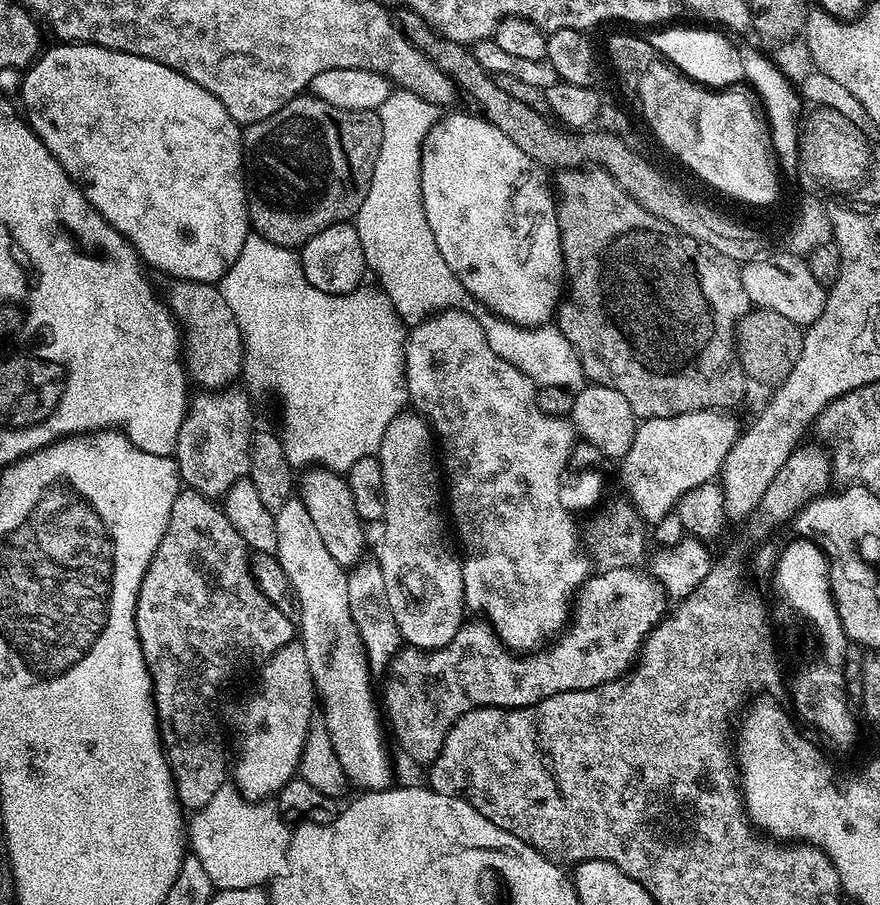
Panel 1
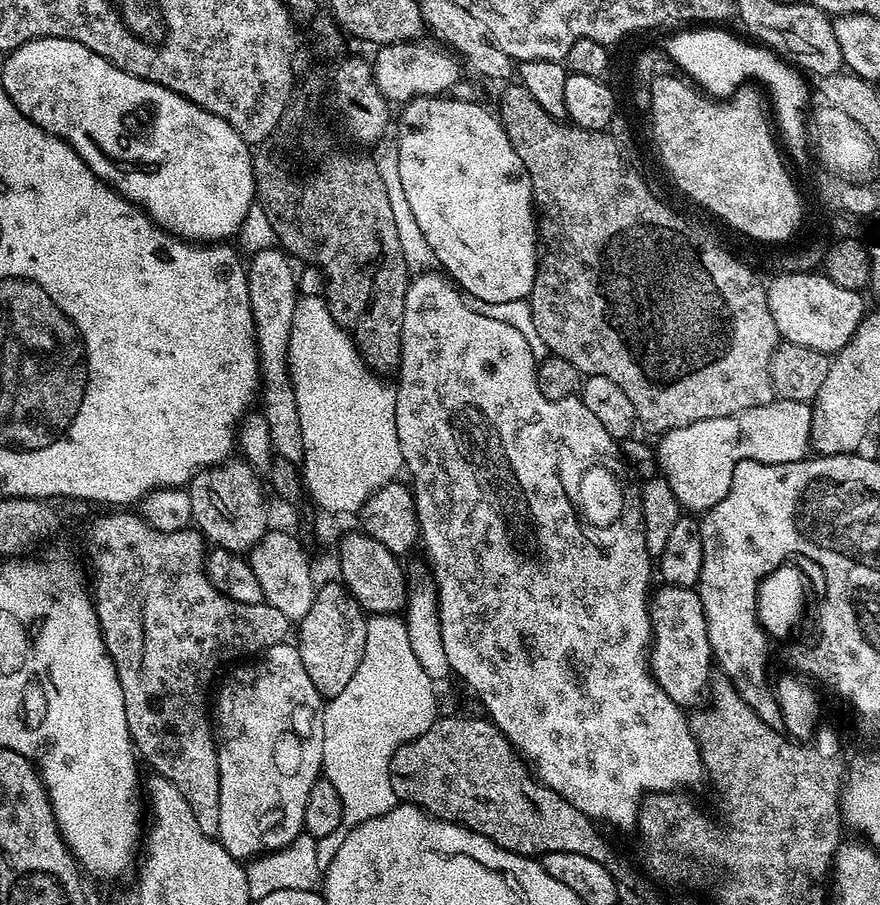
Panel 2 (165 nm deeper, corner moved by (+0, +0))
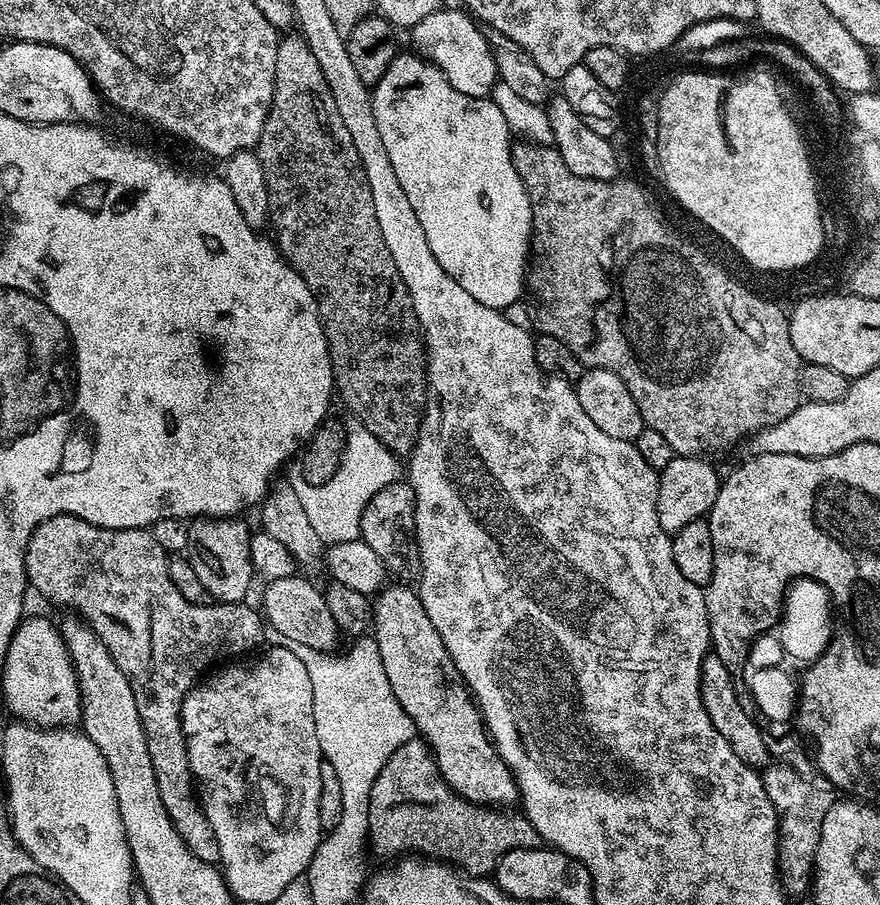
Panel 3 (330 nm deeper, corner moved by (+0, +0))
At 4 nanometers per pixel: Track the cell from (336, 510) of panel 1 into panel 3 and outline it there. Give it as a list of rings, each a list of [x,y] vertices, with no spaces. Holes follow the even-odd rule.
[[[404,582],[392,583],[375,593],[371,601],[370,628],[394,696],[412,719],[413,729],[432,749],[440,777],[452,787],[452,791],[472,804],[515,805],[512,803],[518,800],[516,779],[504,765],[503,758],[496,753],[479,707],[458,674],[458,666],[454,666],[450,650],[446,650],[438,630],[434,630],[434,622],[430,622],[426,615],[419,591]]]

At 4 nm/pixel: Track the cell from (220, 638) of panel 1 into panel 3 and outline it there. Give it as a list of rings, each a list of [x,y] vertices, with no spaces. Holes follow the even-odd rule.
[[[55,516],[33,530],[26,546],[24,576],[46,599],[75,613],[98,634],[102,646],[110,650],[110,658],[118,662],[118,670],[126,674],[126,682],[130,682],[130,690],[134,690],[134,702],[138,702],[138,714],[150,746],[150,762],[158,780],[158,794],[162,797],[162,806],[166,806],[166,814],[170,814],[170,822],[174,822],[174,830],[178,830],[182,842],[186,842],[202,862],[219,865],[218,838],[214,838],[214,830],[210,830],[192,779],[180,711],[186,694],[209,671],[207,668],[215,660],[224,660],[227,656],[243,657],[240,656],[243,652],[250,651],[263,638],[266,624],[261,613],[247,608],[244,602],[192,604],[182,598],[178,586],[174,586],[170,578],[169,559],[169,553],[154,542],[149,529],[103,528],[77,516]]]

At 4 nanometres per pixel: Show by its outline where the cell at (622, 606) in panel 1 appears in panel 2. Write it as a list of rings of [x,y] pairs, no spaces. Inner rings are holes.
[[[673,584],[658,588],[650,600],[654,633],[654,643],[650,648],[652,676],[679,708],[692,710],[701,703],[699,700],[703,696],[705,699],[714,676],[714,657],[702,598],[696,588],[679,588]]]

